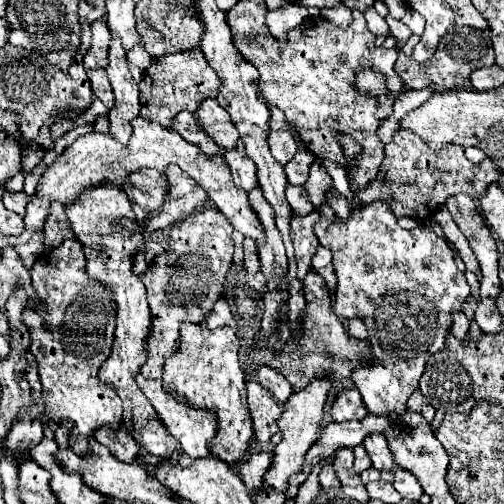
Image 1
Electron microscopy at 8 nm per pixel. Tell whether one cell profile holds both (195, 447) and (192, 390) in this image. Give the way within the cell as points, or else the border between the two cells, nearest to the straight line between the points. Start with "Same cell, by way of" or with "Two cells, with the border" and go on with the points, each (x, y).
Two cells, with the border (165, 391), (168, 395), (174, 396), (177, 402), (188, 404), (191, 408), (207, 409), (215, 413), (217, 417), (217, 431), (210, 443), (211, 455)

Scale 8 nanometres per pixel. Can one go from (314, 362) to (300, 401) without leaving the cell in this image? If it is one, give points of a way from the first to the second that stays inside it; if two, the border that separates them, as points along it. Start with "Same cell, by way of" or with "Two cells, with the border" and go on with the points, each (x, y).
Two cells, with the border (294, 391), (304, 390), (307, 387), (307, 384), (310, 384), (314, 379), (321, 379), (325, 376), (330, 375), (334, 376), (332, 386)

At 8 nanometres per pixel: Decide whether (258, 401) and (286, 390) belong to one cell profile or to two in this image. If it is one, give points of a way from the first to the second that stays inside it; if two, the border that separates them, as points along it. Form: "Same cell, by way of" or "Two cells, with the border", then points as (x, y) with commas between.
Two cells, with the border (252, 375), (283, 406)

